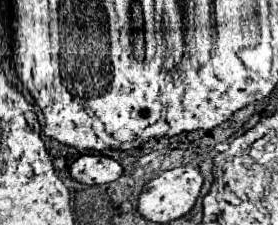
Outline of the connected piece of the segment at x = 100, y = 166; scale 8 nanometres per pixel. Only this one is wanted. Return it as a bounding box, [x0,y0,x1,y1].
[70,155,124,185]

